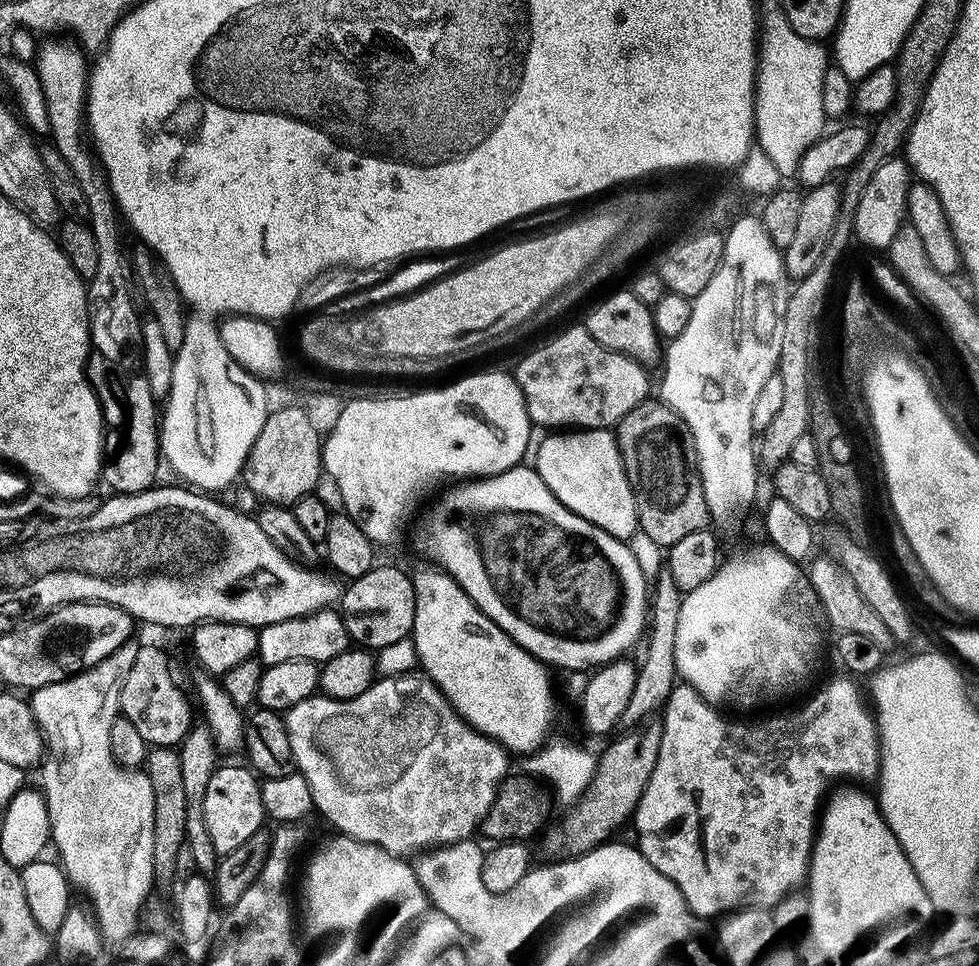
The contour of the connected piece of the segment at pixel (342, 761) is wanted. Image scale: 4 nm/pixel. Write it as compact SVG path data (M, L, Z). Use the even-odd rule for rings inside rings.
M405 674L402 676L386 676L377 679L358 698L335 700L323 694L313 694L287 709L284 725L290 738L292 764L295 771L301 772L312 791L312 806L321 812L337 833L353 836L356 840L377 844L382 850L393 852L401 858L407 857L407 852L417 853L419 850L431 850L442 844L457 844L460 840L469 839L472 831L481 827L488 813L493 811L496 797L502 787L502 781L509 775L509 753L501 744L483 736L477 728L471 728L468 723L454 710L454 706L438 690L438 686L429 676L423 674Z

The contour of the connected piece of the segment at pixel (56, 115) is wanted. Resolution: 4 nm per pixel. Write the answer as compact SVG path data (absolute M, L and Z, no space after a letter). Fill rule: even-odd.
M48 38L48 40L39 45L34 67L38 78L42 82L42 90L48 99L48 126L47 131L52 132L50 144L62 154L74 175L78 178L78 183L82 186L82 193L85 195L86 202L89 203L90 214L86 221L94 230L94 239L98 241L98 271L94 274L92 280L87 281L88 290L88 335L90 337L91 347L108 364L113 364L122 375L124 380L124 397L126 404L136 404L136 424L127 424L132 428L132 440L136 440L136 448L144 452L148 444L140 444L140 440L152 440L152 432L144 432L148 424L158 416L158 404L152 395L148 385L148 377L144 374L144 346L142 343L142 316L136 306L133 294L128 293L128 284L130 288L130 260L126 255L126 248L120 245L120 224L122 228L122 217L120 209L116 207L116 199L112 196L112 191L108 185L108 175L104 173L104 168L93 149L90 147L86 136L86 101L88 99L88 73L89 65L84 65L85 53L81 51L75 43L63 44L63 39Z

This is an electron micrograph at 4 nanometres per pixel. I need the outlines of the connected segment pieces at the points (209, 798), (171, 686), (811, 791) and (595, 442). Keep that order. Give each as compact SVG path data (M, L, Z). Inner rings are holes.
M232 764L225 768L224 765L217 767L216 773L210 778L210 784L206 786L204 821L206 830L210 830L210 842L214 842L214 850L218 854L237 850L242 842L246 842L255 831L263 829L266 824L260 793L261 781L247 767L244 768L235 768Z
M145 643L138 650L134 666L130 666L130 674L126 674L124 679L118 708L127 720L134 722L138 734L142 734L144 743L149 746L179 746L194 726L188 696L180 689L180 684L172 673L167 654L152 644Z
M839 674L833 680L828 680L812 697L809 698L805 704L800 704L797 708L792 708L789 712L780 712L777 716L764 716L757 724L747 724L744 720L728 720L724 721L724 716L719 707L704 700L702 694L698 694L698 690L694 690L689 684L680 682L673 688L672 692L668 696L668 700L662 705L662 738L661 745L658 748L657 761L654 763L653 772L649 776L649 780L645 784L645 788L641 792L640 801L637 803L634 813L634 823L636 822L636 840L634 839L635 847L639 848L641 854L646 858L646 862L650 862L650 866L654 866L654 870L658 870L658 874L666 874L666 878L670 878L670 882L674 882L674 886L678 886L678 890L682 894L682 898L686 902L686 906L693 914L698 918L705 918L704 916L713 916L713 918L719 918L729 912L737 911L745 906L759 906L765 910L771 909L773 905L784 896L795 893L796 888L805 883L808 878L808 860L812 856L812 842L816 835L818 827L818 813L822 808L822 801L825 799L826 793L829 791L828 784L832 784L835 780L844 780L849 776L849 781L860 782L856 780L872 780L875 781L880 774L880 733L876 730L876 717L873 709L870 707L869 701L860 693L860 688L855 679L848 674Z
M586 428L545 436L536 448L534 467L554 498L614 538L628 542L638 529L636 499L615 435L606 428Z

